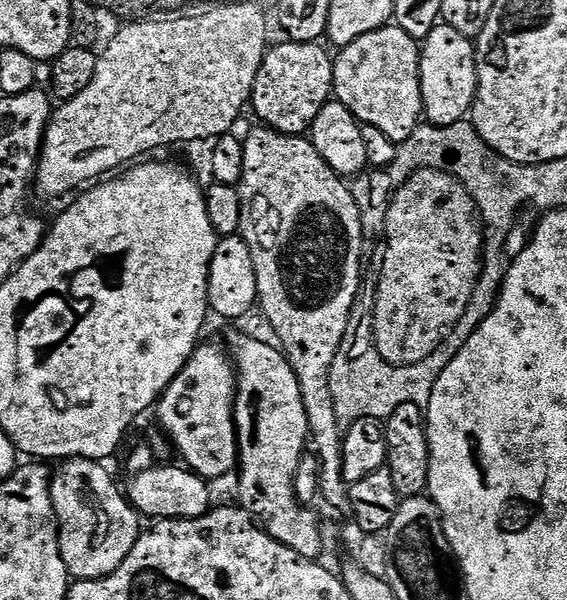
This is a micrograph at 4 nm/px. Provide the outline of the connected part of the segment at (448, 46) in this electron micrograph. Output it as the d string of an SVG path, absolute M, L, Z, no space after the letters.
M439 23L422 42L420 50L420 85L427 123L450 126L471 113L476 100L476 45L471 39L446 23Z

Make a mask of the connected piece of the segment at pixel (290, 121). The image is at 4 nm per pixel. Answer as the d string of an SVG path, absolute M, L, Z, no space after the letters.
M283 42L277 46L269 47L264 54L264 61L258 70L258 74L254 78L254 86L252 87L252 99L250 101L251 111L256 111L256 116L261 125L278 130L282 134L290 134L291 136L304 136L309 131L314 122L314 118L318 118L318 110L322 110L322 106L326 106L333 99L332 79L334 78L334 70L332 69L334 60L323 47L323 43L315 44L293 44L291 42Z

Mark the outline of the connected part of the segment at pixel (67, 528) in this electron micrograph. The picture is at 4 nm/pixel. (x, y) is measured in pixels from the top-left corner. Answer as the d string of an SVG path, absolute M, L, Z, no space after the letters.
M66 460L57 468L51 477L52 501L60 529L62 562L66 562L69 577L73 581L97 580L114 574L140 537L141 517L103 463Z

